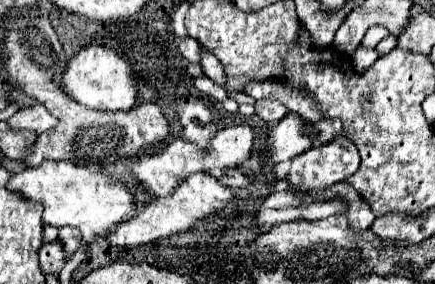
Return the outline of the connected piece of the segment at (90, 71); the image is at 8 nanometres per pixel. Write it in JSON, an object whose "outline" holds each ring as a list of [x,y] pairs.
{"outline":[[[92,44],[68,60],[64,74],[56,82],[76,100],[94,110],[132,110],[138,98],[138,78],[130,62],[114,48]]]}

